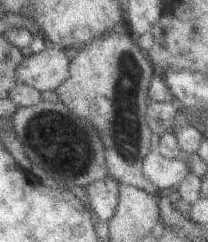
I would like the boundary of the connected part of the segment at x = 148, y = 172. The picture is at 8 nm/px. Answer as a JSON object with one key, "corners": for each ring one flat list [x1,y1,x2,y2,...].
{"corners":[[150,150,141,160,141,173,151,185,166,193,170,186,176,186,190,172,192,162,186,162,186,155,169,159]]}

